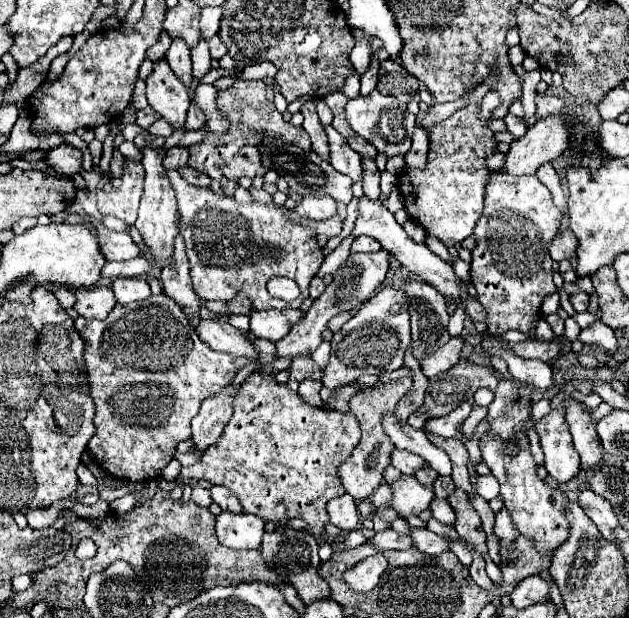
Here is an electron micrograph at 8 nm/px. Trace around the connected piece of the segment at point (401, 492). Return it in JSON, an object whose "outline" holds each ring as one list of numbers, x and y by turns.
{"outline":[[400,476,392,482,392,508,398,512,398,518,418,516,434,500,434,492,418,484,414,476]]}

